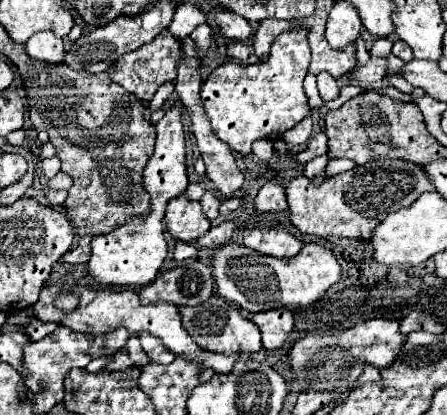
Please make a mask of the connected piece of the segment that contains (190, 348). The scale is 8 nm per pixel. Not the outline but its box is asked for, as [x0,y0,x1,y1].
[33,283,239,375]

